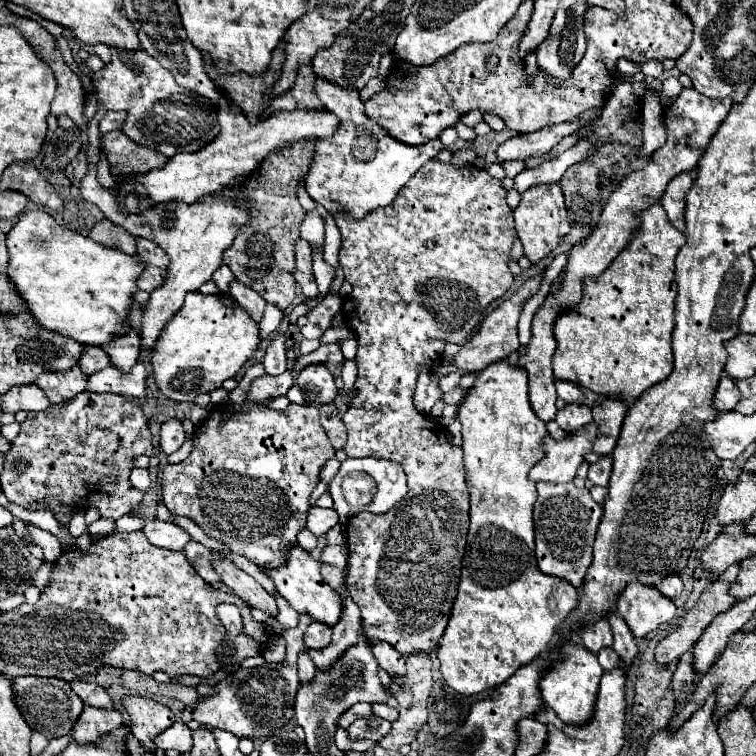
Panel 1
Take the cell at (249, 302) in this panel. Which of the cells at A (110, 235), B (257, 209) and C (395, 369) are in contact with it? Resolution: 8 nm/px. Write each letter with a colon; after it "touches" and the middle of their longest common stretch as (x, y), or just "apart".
A: apart
B: touches (252, 288)
C: apart

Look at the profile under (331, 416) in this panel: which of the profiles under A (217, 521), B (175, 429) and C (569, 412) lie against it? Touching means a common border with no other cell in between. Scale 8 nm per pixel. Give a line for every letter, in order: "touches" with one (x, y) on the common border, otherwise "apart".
A: touches (324, 429)
B: apart
C: apart

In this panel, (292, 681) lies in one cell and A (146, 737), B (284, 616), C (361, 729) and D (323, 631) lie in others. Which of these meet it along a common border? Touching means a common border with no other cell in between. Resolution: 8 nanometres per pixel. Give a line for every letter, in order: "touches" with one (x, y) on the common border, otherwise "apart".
A: apart
B: touches (294, 626)
C: apart
D: touches (304, 633)

